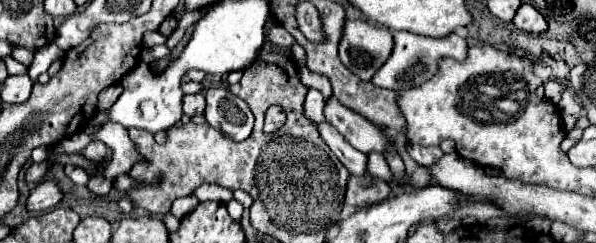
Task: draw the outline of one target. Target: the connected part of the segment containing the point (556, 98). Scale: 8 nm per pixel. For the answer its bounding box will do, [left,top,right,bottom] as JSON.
[544,82,564,104]

